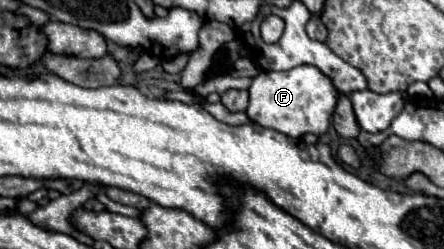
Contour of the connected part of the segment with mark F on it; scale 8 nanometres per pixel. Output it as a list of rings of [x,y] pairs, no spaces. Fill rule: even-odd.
[[[297,66],[287,72],[261,72],[249,86],[247,116],[251,122],[273,128],[289,138],[301,138],[305,134],[323,134],[329,126],[329,118],[335,110],[339,92],[331,80],[315,66]]]

